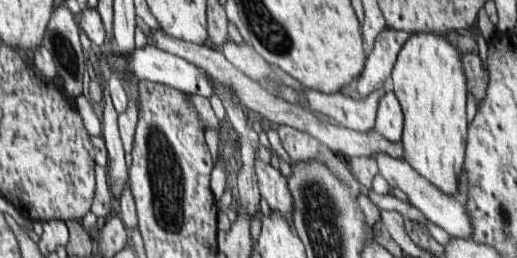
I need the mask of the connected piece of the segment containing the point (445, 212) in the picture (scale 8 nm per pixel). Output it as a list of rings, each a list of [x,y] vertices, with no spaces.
[[[372,152],[370,154],[372,160],[376,160],[376,166],[378,166],[378,174],[390,184],[390,186],[396,186],[398,190],[402,190],[408,198],[408,204],[412,204],[414,208],[418,208],[426,220],[434,222],[436,226],[440,226],[442,230],[446,230],[448,236],[460,236],[460,238],[470,238],[470,220],[468,220],[468,214],[464,210],[464,204],[462,204],[462,198],[458,196],[448,196],[448,194],[442,194],[438,192],[438,188],[434,184],[428,184],[428,180],[424,180],[416,170],[410,168],[410,164],[398,156],[390,156],[386,152]]]

